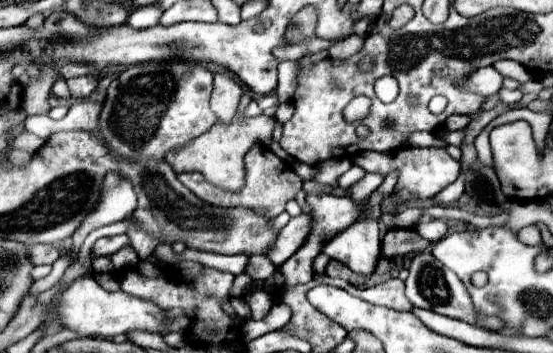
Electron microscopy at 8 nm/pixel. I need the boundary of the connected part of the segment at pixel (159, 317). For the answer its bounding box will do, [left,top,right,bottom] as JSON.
[54,277,168,335]

